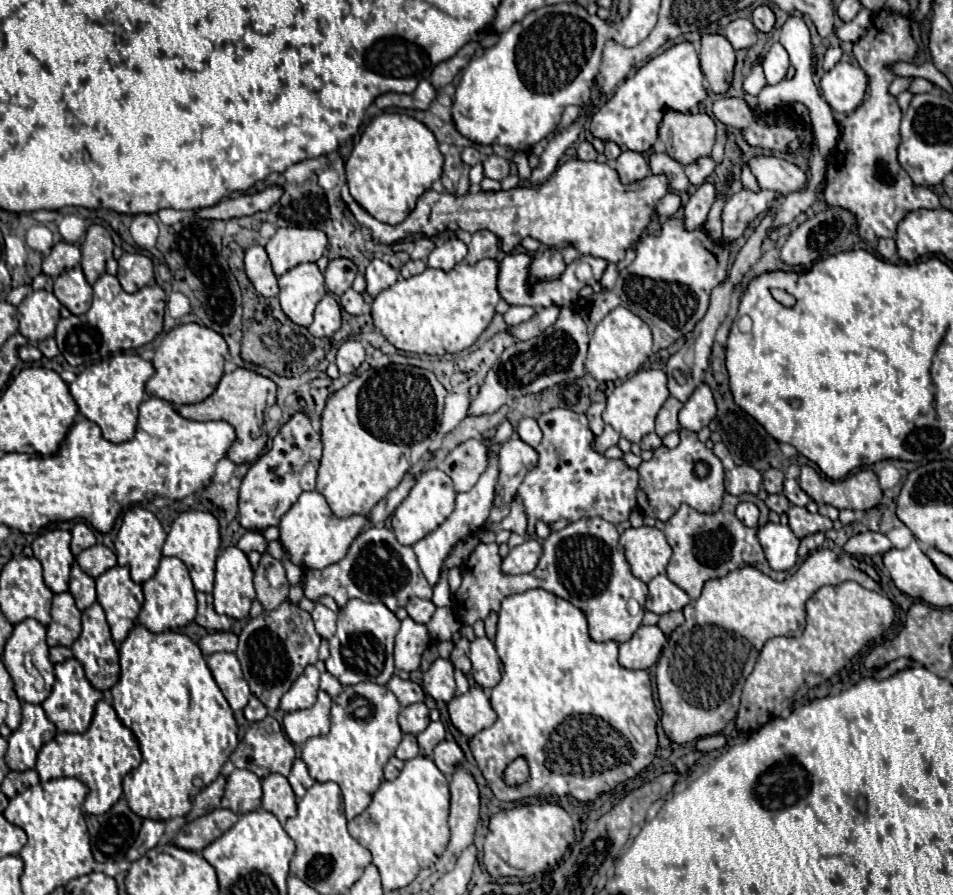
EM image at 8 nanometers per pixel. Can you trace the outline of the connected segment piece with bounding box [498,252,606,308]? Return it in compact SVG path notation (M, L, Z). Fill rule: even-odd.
M522 252L506 254L506 258L500 262L498 290L500 290L502 298L508 304L512 304L512 306L524 304L524 306L532 306L532 308L548 308L548 306L554 304L554 306L570 306L570 308L574 308L574 304L578 302L578 292L586 286L574 274L578 262L588 262L592 266L592 272L594 272L594 280L596 282L602 278L604 268L606 268L606 262L600 260L600 258L594 258L594 256L580 256L578 260L574 260L572 264L566 266L566 270L560 274L560 278L554 278L554 280L536 280L536 282L530 284L530 264L532 264L532 258L528 254L522 254Z

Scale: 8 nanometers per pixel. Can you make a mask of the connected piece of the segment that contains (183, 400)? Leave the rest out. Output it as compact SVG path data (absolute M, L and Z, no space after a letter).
M180 324L168 334L164 334L162 344L156 348L156 356L152 360L156 372L146 382L146 394L172 402L174 406L198 404L216 390L222 378L226 356L228 344L218 332L198 324Z

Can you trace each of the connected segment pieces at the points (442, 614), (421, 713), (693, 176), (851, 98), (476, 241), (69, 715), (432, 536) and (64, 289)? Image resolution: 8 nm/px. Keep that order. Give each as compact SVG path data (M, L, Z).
M438 608L432 616L432 620L426 624L432 642L444 642L450 640L454 632L460 630L460 622L454 616L452 608Z
M416 702L416 704L404 706L400 710L398 724L400 724L404 734L420 734L430 724L430 716L428 716L426 704L424 702Z
M710 156L698 158L696 162L692 162L692 164L684 166L686 176L688 176L690 184L694 184L694 186L700 186L702 182L706 182L706 178L714 172L714 168L716 168L716 164L714 164L714 160L712 160Z
M838 62L832 70L822 76L820 82L824 100L838 114L854 112L864 100L866 86L868 80L864 70L850 62Z
M480 230L470 234L468 256L466 256L468 264L476 264L482 258L496 258L496 252L498 252L498 238L492 232Z
M76 658L64 660L54 666L54 686L50 696L42 702L42 708L48 716L48 720L56 726L58 732L84 732L88 728L88 720L92 720L92 704L96 700L102 700L102 692L96 692L88 680L84 680L84 670L80 668L80 662Z
M490 458L488 460L488 468L478 478L476 486L470 488L468 492L460 492L456 496L456 508L454 508L454 512L434 532L430 532L428 536L424 536L422 540L418 540L412 546L414 552L416 552L416 558L418 558L420 570L426 576L428 584L432 584L432 588L434 588L434 584L438 584L444 560L448 558L448 554L454 548L454 544L460 542L460 540L464 540L464 538L468 538L472 532L476 532L478 528L484 526L484 522L486 522L488 514L490 514L490 508L492 508L492 500L494 500L494 482L492 482L492 458Z
M80 266L62 272L54 280L54 296L72 314L84 314L90 308L90 304L92 304L92 286L86 282Z

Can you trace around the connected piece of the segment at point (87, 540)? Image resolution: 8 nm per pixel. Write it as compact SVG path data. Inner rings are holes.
M78 522L78 524L72 528L72 544L70 544L72 554L78 556L82 550L86 550L86 548L90 548L90 546L94 546L94 544L96 544L96 538L94 538L92 530L90 530L86 524Z

